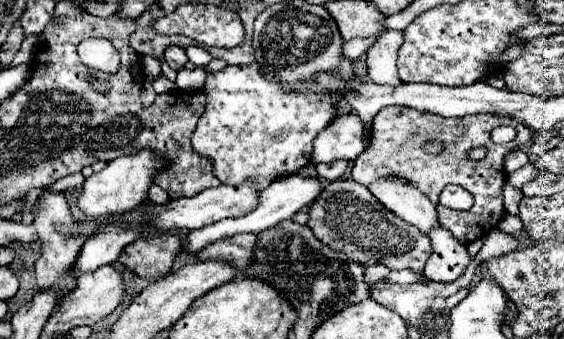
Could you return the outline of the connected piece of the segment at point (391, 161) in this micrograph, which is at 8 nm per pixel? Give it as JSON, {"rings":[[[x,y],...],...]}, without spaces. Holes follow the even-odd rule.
{"rings":[[[386,107],[382,109],[372,125],[372,145],[362,153],[352,167],[352,179],[370,185],[372,181],[380,177],[402,177],[408,183],[416,185],[438,209],[438,221],[444,225],[460,243],[472,243],[476,239],[482,239],[486,233],[490,233],[492,227],[500,223],[504,217],[504,183],[506,183],[506,173],[504,173],[504,155],[512,149],[518,149],[530,141],[530,129],[516,119],[510,119],[506,115],[466,115],[466,117],[438,117],[434,113],[426,111],[416,111],[410,107]],[[500,125],[512,125],[516,127],[518,135],[512,143],[496,145],[490,139],[490,131]],[[428,139],[440,139],[444,143],[444,151],[440,155],[428,155],[424,153],[424,143]],[[484,145],[486,147],[486,157],[482,161],[470,161],[468,151],[472,147]],[[450,183],[456,183],[464,187],[472,197],[474,205],[468,211],[454,211],[438,203],[438,197],[442,189]]]}

